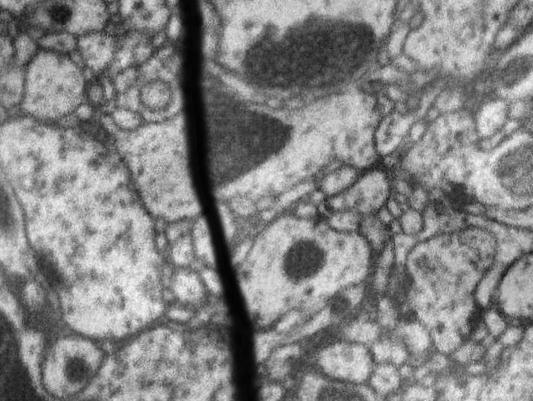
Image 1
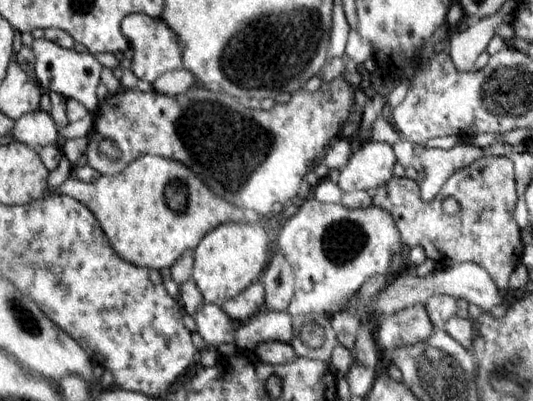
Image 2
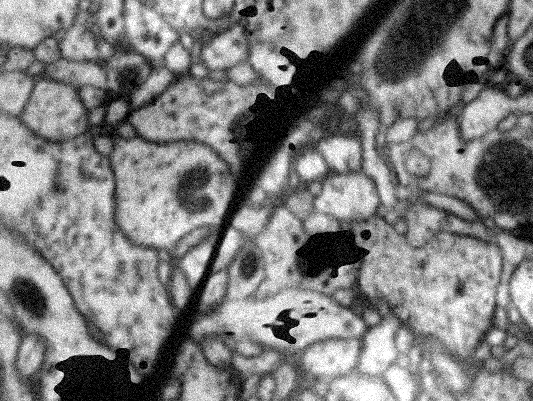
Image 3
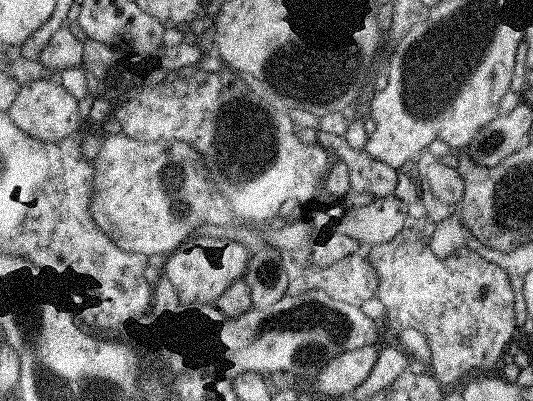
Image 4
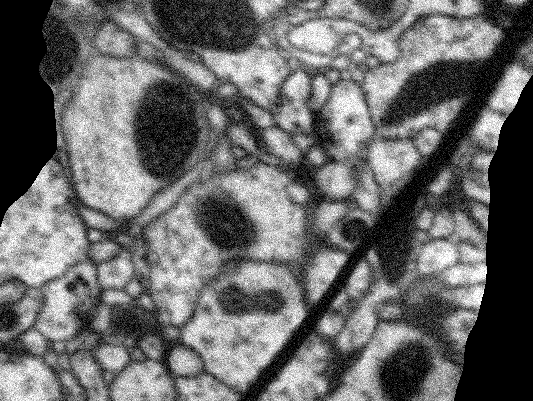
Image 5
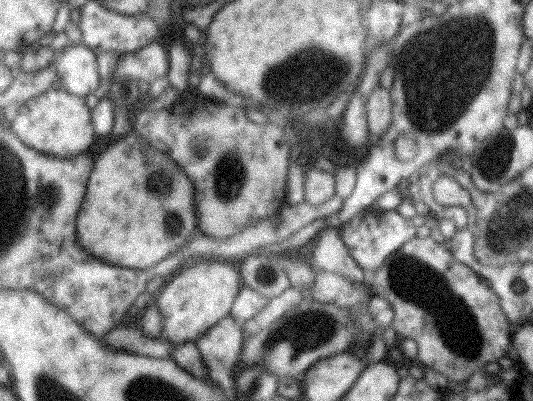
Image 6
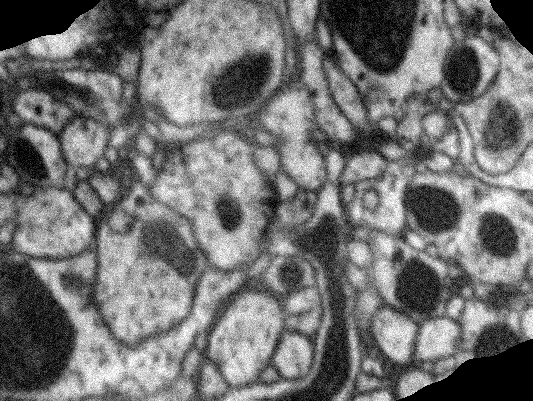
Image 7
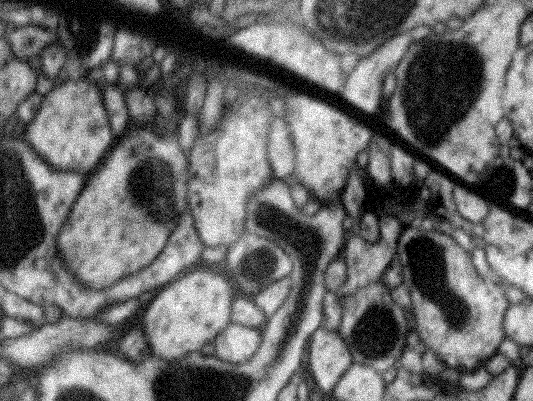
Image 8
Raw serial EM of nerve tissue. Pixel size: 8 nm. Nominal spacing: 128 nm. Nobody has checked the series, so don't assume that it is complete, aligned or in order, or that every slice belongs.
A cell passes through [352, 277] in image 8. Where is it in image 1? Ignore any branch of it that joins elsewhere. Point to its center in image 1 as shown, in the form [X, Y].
[368, 195]

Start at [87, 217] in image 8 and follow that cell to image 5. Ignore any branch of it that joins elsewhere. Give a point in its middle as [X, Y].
[254, 326]

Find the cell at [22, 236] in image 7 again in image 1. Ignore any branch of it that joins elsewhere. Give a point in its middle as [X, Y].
[54, 88]

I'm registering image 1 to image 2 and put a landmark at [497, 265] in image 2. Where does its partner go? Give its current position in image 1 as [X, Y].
[454, 336]

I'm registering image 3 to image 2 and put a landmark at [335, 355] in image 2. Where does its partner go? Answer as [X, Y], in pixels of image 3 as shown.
[257, 356]

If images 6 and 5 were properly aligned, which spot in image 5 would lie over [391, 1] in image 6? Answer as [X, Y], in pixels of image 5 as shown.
[116, 31]

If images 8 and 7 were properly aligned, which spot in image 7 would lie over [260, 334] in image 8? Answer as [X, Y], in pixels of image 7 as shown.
[317, 339]

